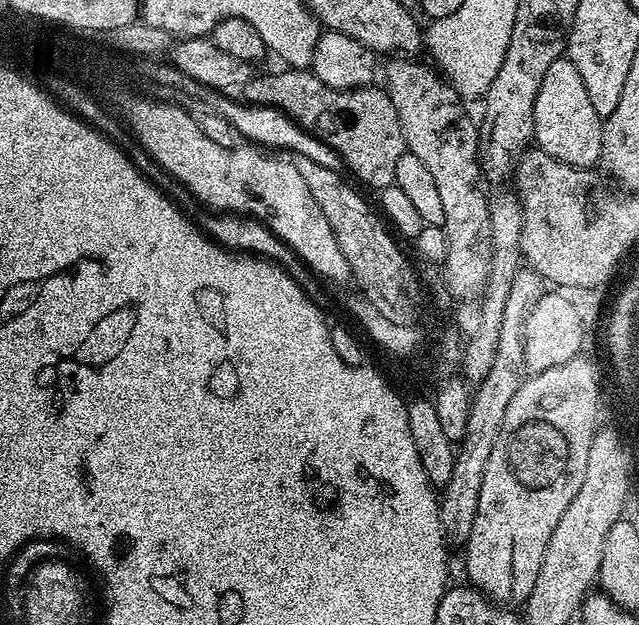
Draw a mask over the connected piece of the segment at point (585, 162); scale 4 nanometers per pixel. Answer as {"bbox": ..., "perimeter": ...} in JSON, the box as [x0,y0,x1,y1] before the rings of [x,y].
{"bbox":[533,57,604,169],"perimeter":[[[564,57],[549,65],[549,70],[541,81],[541,89],[537,89],[533,117],[534,142],[538,150],[549,153],[557,161],[567,163],[570,167],[591,169],[599,163],[604,116],[599,115],[597,109],[593,109],[589,92],[581,82],[581,73],[577,73],[577,65],[573,65],[571,59]]]}

